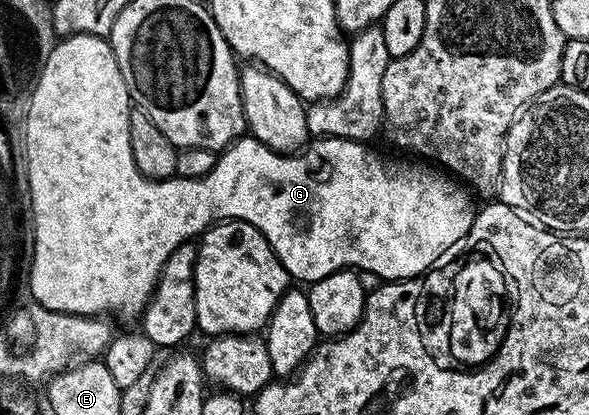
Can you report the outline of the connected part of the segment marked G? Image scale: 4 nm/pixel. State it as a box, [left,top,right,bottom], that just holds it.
[26,34,476,321]

